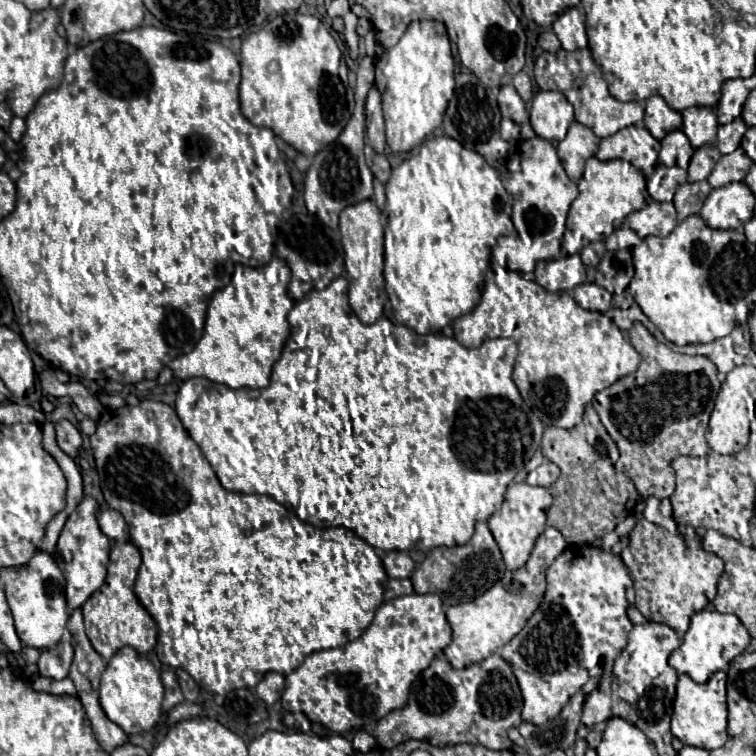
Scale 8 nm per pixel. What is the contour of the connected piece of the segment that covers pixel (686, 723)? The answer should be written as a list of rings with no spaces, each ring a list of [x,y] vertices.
[[[716,672],[708,682],[698,684],[690,676],[680,674],[674,698],[674,712],[672,712],[672,734],[688,746],[698,746],[704,750],[720,748],[728,740],[726,732],[726,674]]]

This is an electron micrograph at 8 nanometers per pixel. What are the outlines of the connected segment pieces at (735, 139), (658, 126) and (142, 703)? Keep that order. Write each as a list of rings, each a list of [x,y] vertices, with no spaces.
[[[736,118],[736,120],[728,122],[728,124],[722,124],[722,126],[718,128],[718,150],[720,150],[722,154],[734,152],[734,150],[740,146],[740,140],[742,140],[746,128],[748,128],[748,126],[744,124],[742,118]]]
[[[650,96],[646,100],[644,126],[656,140],[662,140],[668,132],[682,128],[682,114],[672,110],[662,96]]]
[[[130,646],[120,648],[116,656],[110,658],[102,674],[100,706],[104,708],[104,714],[114,724],[118,724],[128,736],[150,732],[160,724],[162,698],[164,698],[164,688],[160,682],[160,672],[152,666],[150,660],[146,660]]]

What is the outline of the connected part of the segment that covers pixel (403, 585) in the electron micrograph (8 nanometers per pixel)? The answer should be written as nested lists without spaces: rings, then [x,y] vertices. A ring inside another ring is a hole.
[[[392,580],[390,582],[390,590],[386,592],[388,598],[394,598],[394,596],[400,596],[400,594],[412,594],[412,584],[410,580]],[[406,590],[406,592],[404,592]]]

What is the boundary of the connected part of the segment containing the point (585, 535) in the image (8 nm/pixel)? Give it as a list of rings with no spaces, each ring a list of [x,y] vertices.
[[[592,406],[586,408],[584,420],[572,430],[546,428],[542,452],[562,470],[560,478],[548,488],[554,502],[546,512],[546,524],[560,530],[570,546],[590,544],[604,532],[612,532],[630,514],[630,504],[632,500],[638,500],[638,492],[628,476],[614,470],[618,448]]]

